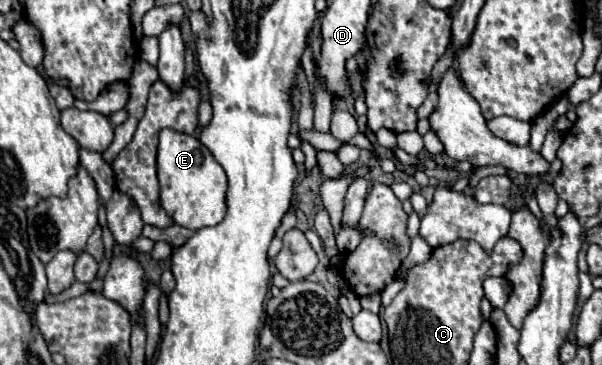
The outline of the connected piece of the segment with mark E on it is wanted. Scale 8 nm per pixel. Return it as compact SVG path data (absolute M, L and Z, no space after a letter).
M162 130L158 146L160 204L174 224L200 230L216 226L226 214L226 176L210 150L190 134Z

